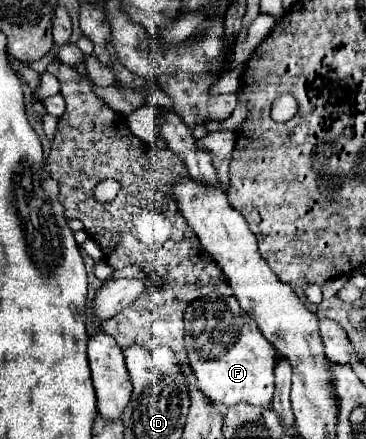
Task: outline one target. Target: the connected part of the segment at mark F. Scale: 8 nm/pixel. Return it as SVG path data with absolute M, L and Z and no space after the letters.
M198 298L188 304L186 318L184 346L204 396L224 406L236 406L240 402L268 406L274 394L274 346L260 334L256 322L240 310L236 298Z

